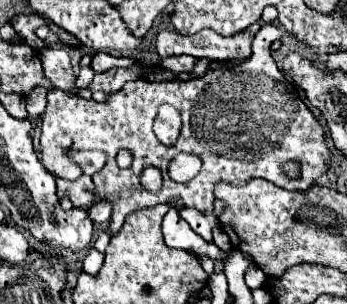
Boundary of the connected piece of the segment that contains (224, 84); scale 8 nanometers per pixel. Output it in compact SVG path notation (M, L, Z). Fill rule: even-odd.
M262 24L254 38L254 50L250 60L242 60L238 64L222 66L218 70L208 72L204 78L196 80L164 80L164 82L148 82L148 80L136 80L136 82L126 82L122 90L110 94L104 102L92 102L92 100L82 100L78 96L72 96L60 88L52 88L48 92L48 104L46 110L42 112L42 162L48 172L52 172L58 178L64 180L78 180L82 170L78 166L72 166L72 158L68 156L70 150L102 150L106 154L106 164L100 172L92 174L94 184L98 186L98 194L102 194L108 202L114 204L114 212L110 218L108 234L114 236L122 228L124 218L138 210L138 208L148 208L154 204L170 202L176 198L182 198L188 208L196 208L200 212L210 212L212 210L212 196L214 196L214 186L218 182L228 182L228 184L246 184L250 178L266 178L274 182L276 186L284 190L308 190L316 180L326 174L330 166L330 150L326 146L326 136L324 128L318 124L314 114L308 110L308 106L302 102L302 98L296 92L296 86L290 84L284 74L278 70L270 46L274 40L282 38L282 28L276 24ZM162 104L172 104L180 116L182 116L182 130L180 138L174 148L166 148L162 142L152 132L152 122L158 114L158 108ZM124 148L132 154L132 166L128 170L120 170L116 166L116 154L118 150ZM178 152L188 152L196 154L202 160L202 170L198 172L196 178L192 178L188 184L178 184L168 178L168 162L178 154ZM288 160L298 160L304 166L304 174L298 180L290 180L282 174L282 164ZM146 166L154 166L162 170L162 188L158 192L148 192L140 184L142 170Z

